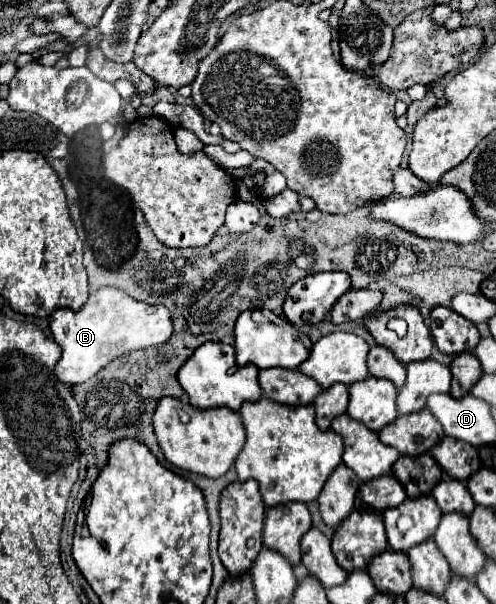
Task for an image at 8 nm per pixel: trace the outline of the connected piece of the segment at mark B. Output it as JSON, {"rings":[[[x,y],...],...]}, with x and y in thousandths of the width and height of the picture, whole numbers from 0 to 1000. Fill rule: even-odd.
{"rings":[[[232,475],[188,482],[159,518],[143,512],[115,512],[103,522],[99,541],[111,568],[123,571],[127,581],[111,604],[111,621],[139,644],[192,624],[228,594],[288,575],[317,575],[333,568],[349,551],[337,508],[272,498]]]}

